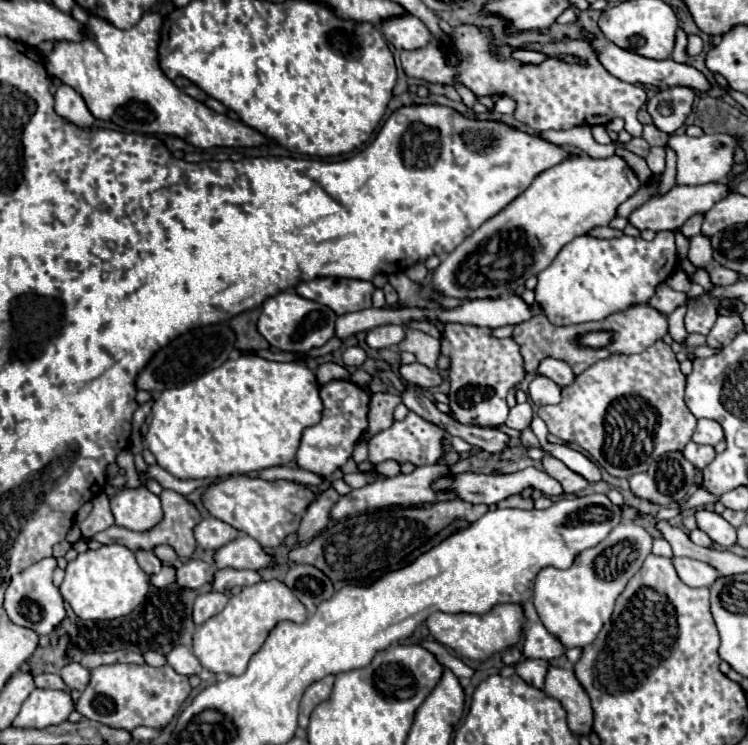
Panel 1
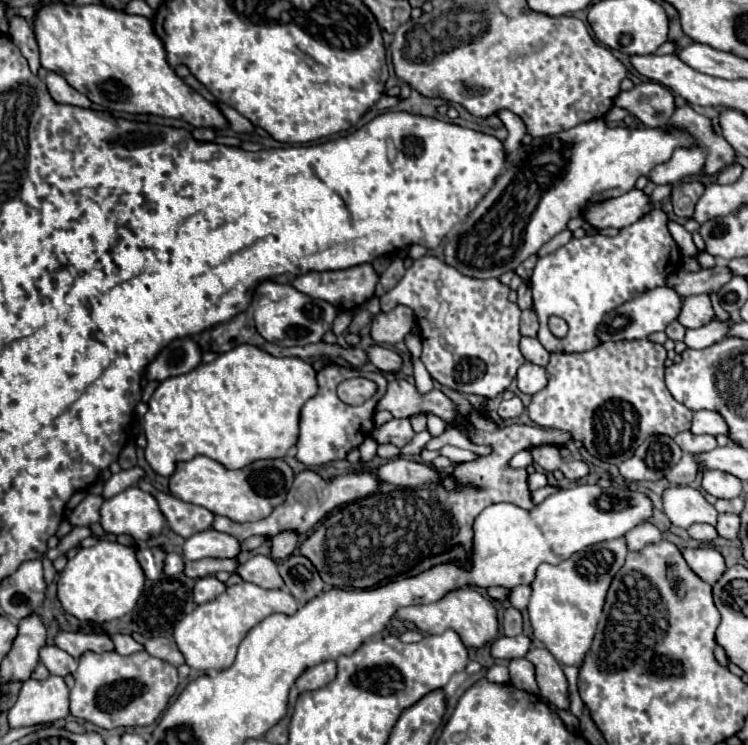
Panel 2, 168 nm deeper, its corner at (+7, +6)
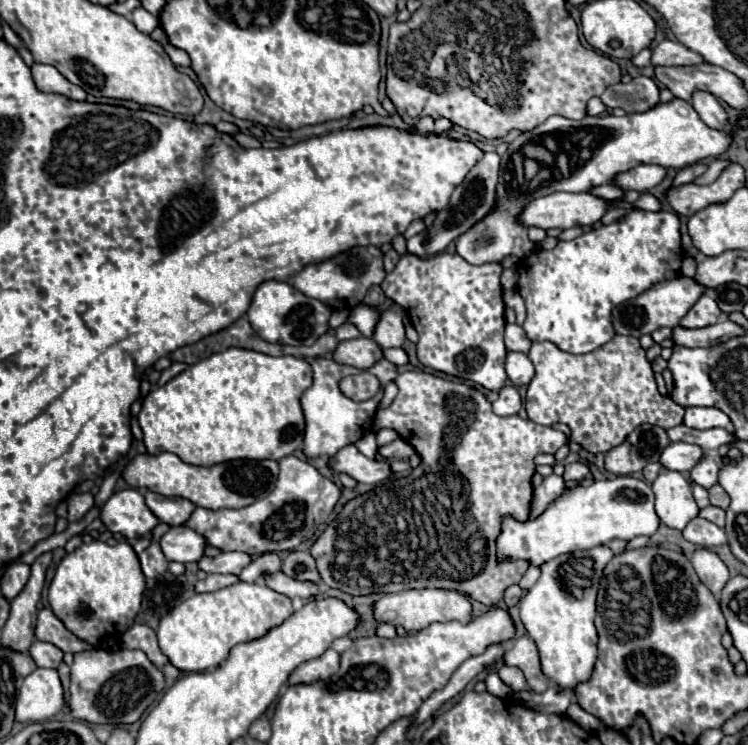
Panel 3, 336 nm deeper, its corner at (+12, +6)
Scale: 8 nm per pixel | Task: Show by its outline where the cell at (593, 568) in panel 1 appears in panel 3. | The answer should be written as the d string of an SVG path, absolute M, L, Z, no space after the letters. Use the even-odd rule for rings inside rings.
M606 547L564 553L542 565L542 575L520 601L520 619L540 651L542 673L560 689L574 691L578 683L590 679L596 663L598 635L594 627L596 591L604 565L614 557Z

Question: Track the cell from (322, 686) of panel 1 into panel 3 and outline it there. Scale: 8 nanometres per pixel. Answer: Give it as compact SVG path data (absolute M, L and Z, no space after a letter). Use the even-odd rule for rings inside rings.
M326 649L320 657L300 663L300 665L290 673L288 683L290 683L290 685L298 685L298 683L322 681L322 679L332 677L332 673L336 673L336 669L340 669L340 655L338 655L334 649Z

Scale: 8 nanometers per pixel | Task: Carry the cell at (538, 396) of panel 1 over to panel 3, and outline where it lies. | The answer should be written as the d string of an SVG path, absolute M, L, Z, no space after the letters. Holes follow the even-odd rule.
M508 351L508 357L506 357L506 375L508 375L508 379L516 387L528 385L528 381L532 381L532 373L534 373L534 365L528 359L526 353Z

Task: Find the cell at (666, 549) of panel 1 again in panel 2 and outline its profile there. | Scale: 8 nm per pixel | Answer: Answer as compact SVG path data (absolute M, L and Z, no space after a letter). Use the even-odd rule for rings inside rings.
M643 521L643 523L635 525L635 527L625 535L625 539L627 539L629 551L639 551L639 549L643 549L643 547L647 547L647 545L659 543L659 541L663 539L663 535L661 535L661 531L659 531L653 523Z

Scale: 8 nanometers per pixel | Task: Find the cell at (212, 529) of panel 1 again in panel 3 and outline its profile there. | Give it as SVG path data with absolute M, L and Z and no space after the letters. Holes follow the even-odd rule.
M146 491L146 505L150 507L150 511L168 525L184 525L184 521L192 515L192 501L188 499L168 499L164 495Z

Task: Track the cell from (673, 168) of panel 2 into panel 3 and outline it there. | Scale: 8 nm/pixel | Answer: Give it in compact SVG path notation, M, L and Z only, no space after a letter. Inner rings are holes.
M638 165L636 169L616 173L612 183L624 191L634 189L634 191L644 193L644 191L656 187L662 179L664 179L664 169L660 169L660 165Z

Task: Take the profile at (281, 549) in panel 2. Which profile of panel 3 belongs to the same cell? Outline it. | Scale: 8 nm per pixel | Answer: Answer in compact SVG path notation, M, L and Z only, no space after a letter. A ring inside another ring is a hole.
M264 553L264 555L256 557L238 577L240 577L242 581L258 581L258 579L262 579L262 575L266 575L266 573L276 573L276 571L280 571L280 567L282 567L282 563L280 563L280 559L278 559L276 553Z

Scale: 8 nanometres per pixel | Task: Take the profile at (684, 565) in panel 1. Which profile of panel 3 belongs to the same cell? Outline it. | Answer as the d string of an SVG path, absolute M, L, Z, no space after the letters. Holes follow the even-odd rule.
M698 549L692 557L690 557L700 581L714 593L714 595L720 595L724 585L728 583L730 579L730 573L728 573L728 567L722 563L722 559L712 553L712 551L706 551L706 549Z

